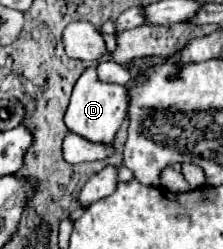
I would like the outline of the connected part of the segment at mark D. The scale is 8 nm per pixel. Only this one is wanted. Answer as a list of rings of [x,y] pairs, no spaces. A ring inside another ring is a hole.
[[[88,67],[74,85],[64,123],[72,133],[88,141],[112,143],[126,113],[128,113],[128,89],[124,85],[112,85],[112,83],[100,81],[96,67]]]

